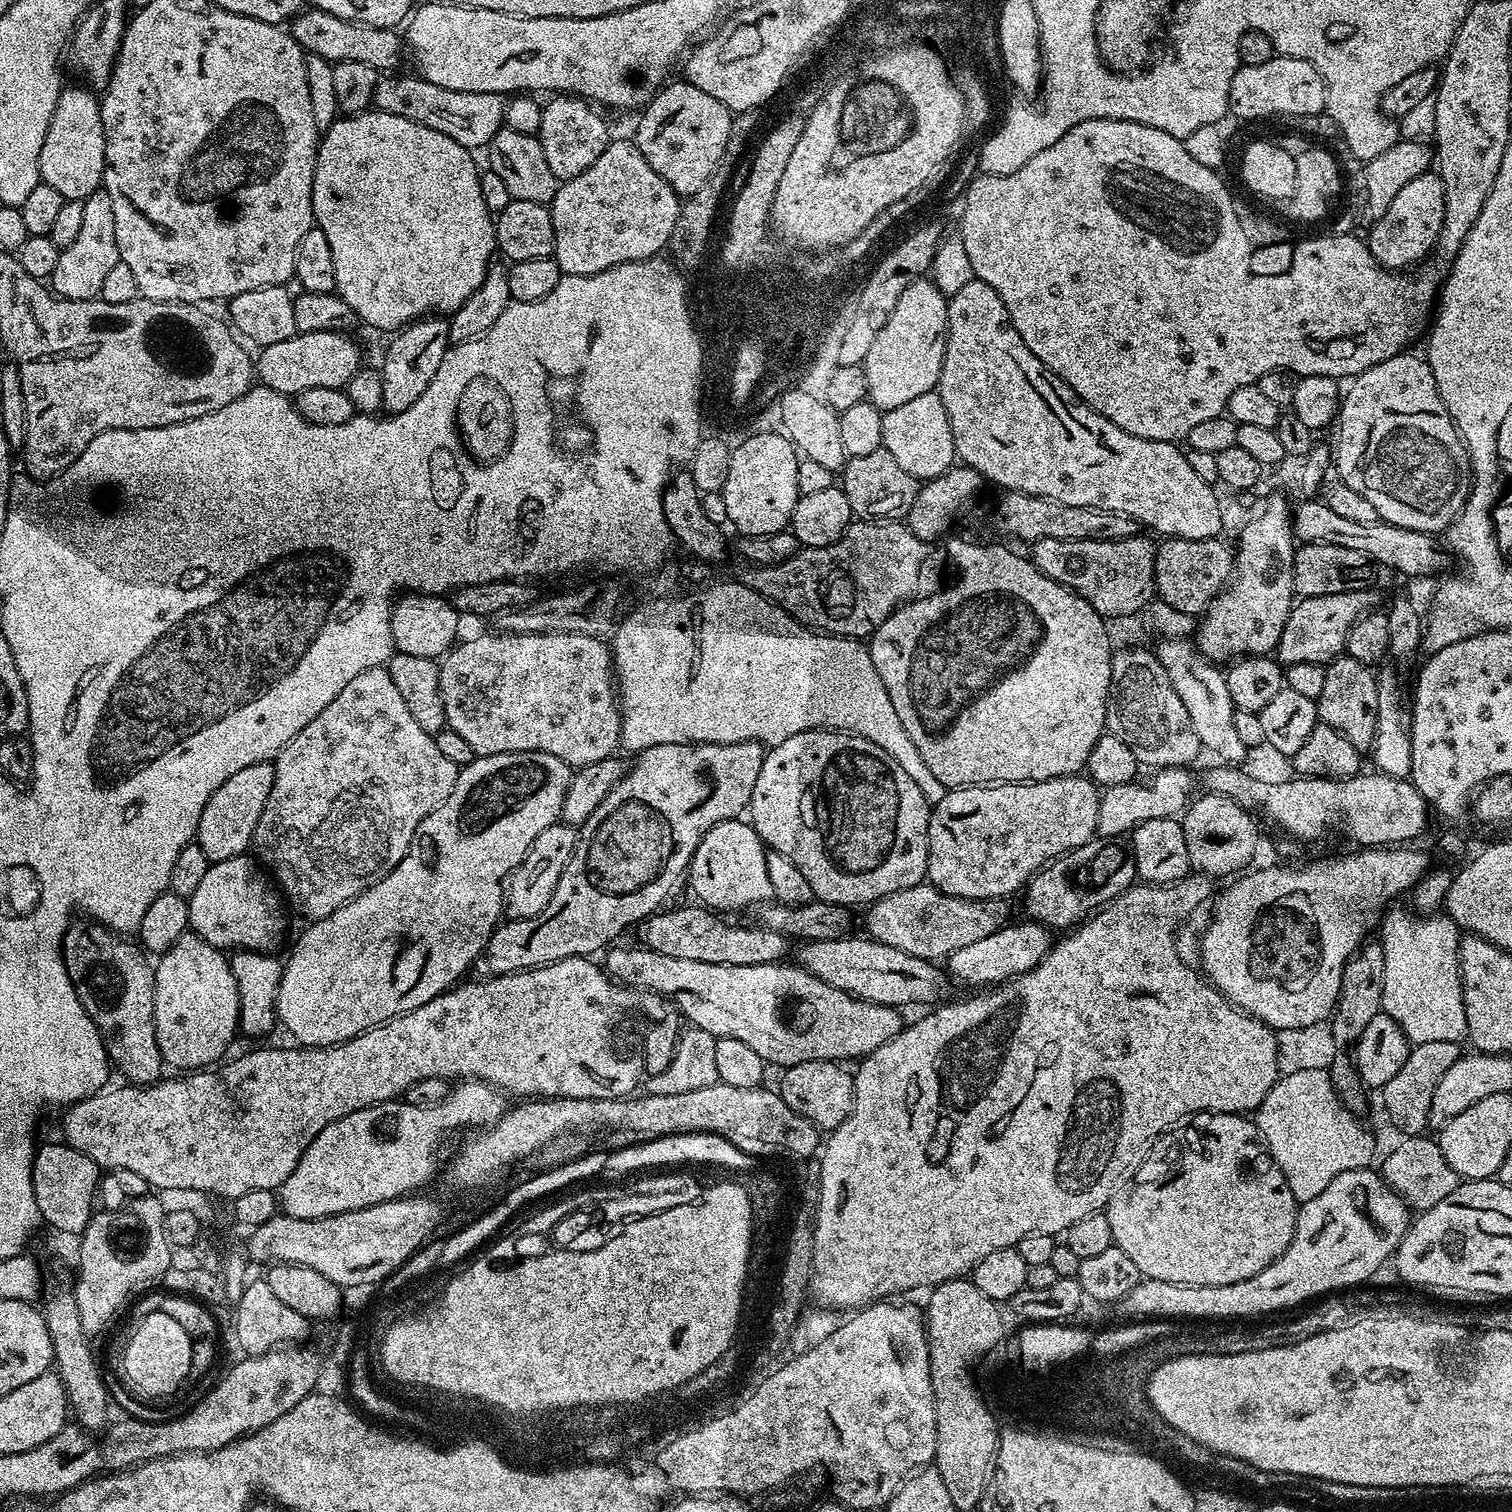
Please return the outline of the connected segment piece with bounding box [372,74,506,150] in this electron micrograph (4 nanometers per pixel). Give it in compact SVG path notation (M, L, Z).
M396 74L381 75L376 83L372 103L377 112L410 118L410 122L418 122L418 126L438 130L438 134L446 134L446 138L454 138L454 142L469 150L487 149L494 134L498 134L498 130L505 127L506 100L501 93L446 90L442 86L434 86L434 82L424 79L419 74L392 75Z

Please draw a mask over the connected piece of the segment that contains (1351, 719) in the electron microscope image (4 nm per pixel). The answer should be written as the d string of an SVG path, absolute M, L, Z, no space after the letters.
M1341 654L1329 660L1324 673L1326 679L1322 685L1322 694L1316 700L1316 714L1319 723L1329 724L1334 730L1344 735L1350 744L1361 753L1371 749L1378 726L1378 698L1380 685L1369 665Z

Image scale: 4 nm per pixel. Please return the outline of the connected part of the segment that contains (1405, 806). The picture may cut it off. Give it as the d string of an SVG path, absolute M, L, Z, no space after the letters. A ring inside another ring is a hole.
M1216 766L1208 772L1207 791L1217 792L1226 798L1234 798L1244 808L1253 814L1265 816L1268 820L1273 820L1278 827L1289 837L1297 841L1320 840L1327 832L1332 832L1337 828L1344 831L1352 840L1357 840L1360 846L1404 846L1415 836L1420 836L1424 832L1424 827L1428 824L1428 814L1430 807L1422 798L1422 794L1412 785L1411 779L1399 776L1386 776L1379 770L1365 771L1347 778L1329 778L1327 776L1305 776L1303 778L1293 778L1294 780L1259 780L1256 776L1251 776L1248 772L1243 772L1240 766Z

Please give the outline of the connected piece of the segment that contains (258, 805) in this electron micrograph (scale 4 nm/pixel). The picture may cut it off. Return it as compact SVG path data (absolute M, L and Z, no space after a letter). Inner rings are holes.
M265 762L238 770L238 774L226 778L226 782L210 794L210 802L206 802L202 818L198 818L198 830L194 837L209 862L243 856L249 851L254 826L258 826L258 818L262 818L266 798L270 798L270 786L274 786L274 770L271 763Z

